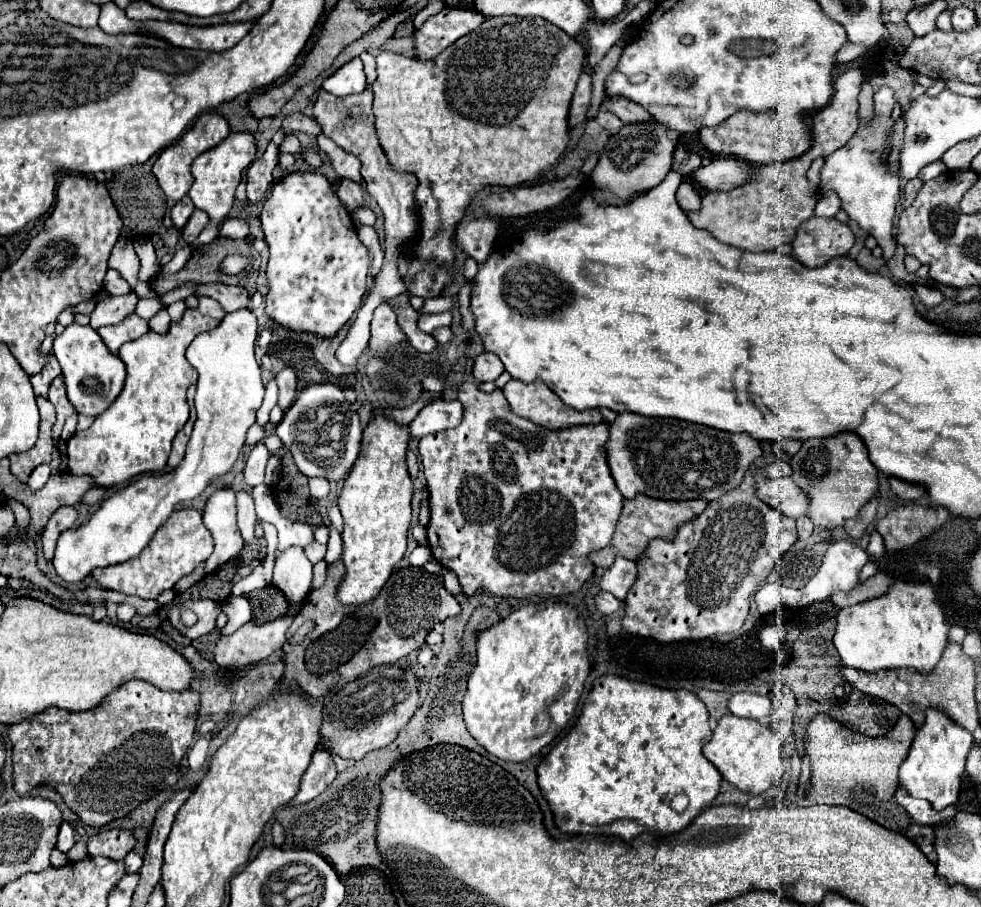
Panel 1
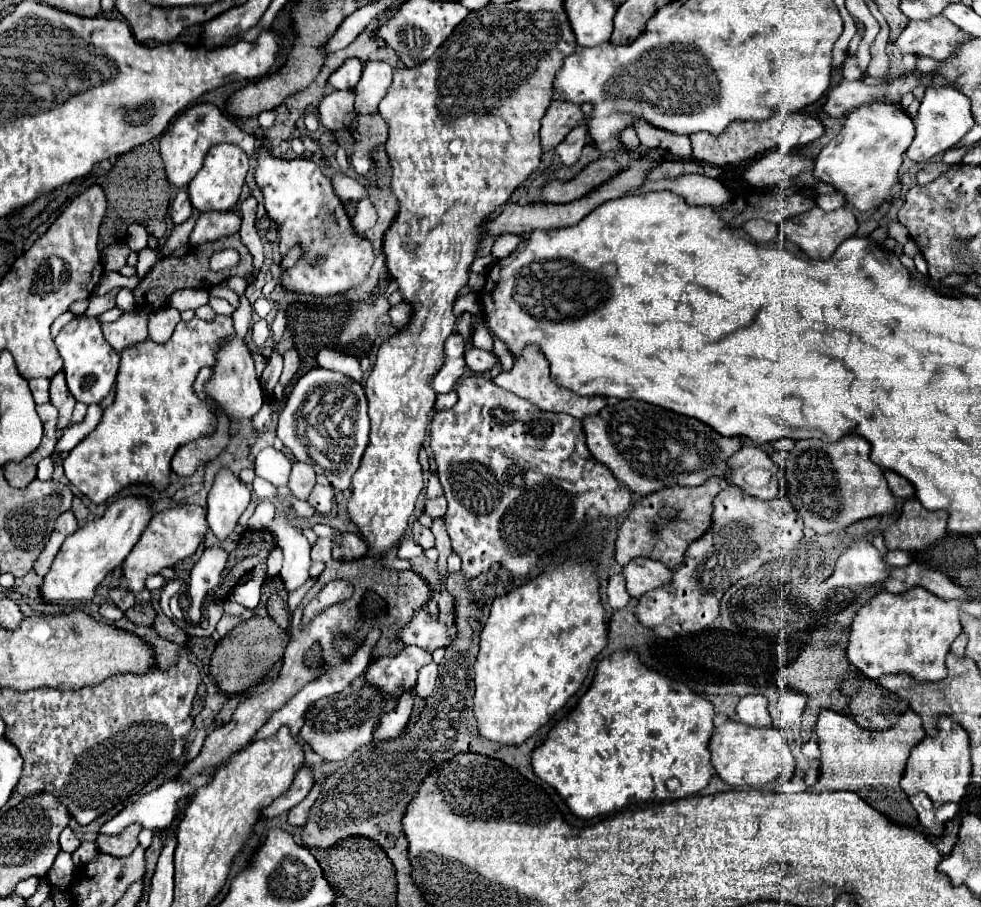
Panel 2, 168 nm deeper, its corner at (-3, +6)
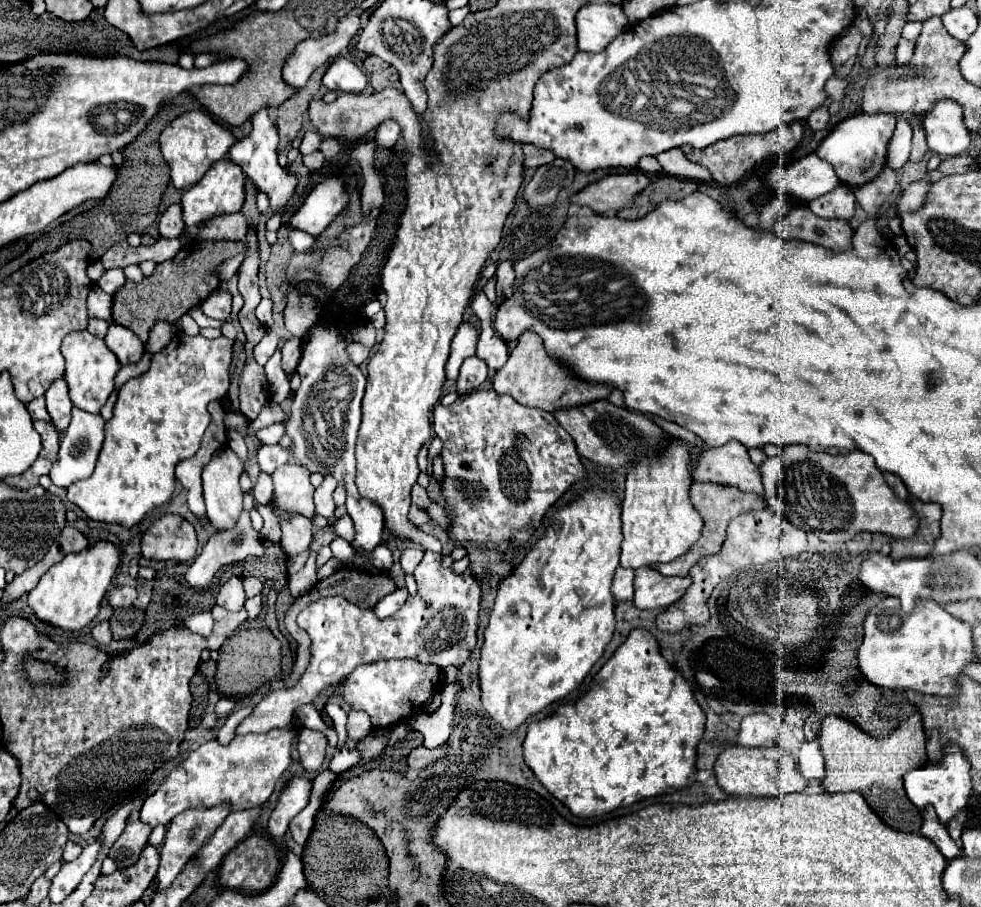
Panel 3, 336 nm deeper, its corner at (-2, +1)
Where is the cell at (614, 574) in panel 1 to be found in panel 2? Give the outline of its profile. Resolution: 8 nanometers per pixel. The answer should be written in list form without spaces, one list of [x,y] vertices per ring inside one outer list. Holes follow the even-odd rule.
[[[634,558],[628,566],[624,566],[622,574],[626,578],[626,590],[632,598],[640,598],[650,590],[662,588],[670,584],[672,578],[672,572],[664,564],[650,558]]]

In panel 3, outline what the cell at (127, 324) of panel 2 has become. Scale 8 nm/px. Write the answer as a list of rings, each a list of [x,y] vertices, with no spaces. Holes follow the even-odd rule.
[[[117,323],[109,325],[105,343],[117,355],[121,365],[137,363],[141,359],[141,355],[145,353],[145,345],[141,343],[141,339],[137,339],[137,335],[133,335],[133,331],[129,331]]]

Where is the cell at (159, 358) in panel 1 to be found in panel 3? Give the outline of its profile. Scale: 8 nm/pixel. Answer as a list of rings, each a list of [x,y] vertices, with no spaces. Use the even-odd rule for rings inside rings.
[[[177,333],[177,335],[171,339],[171,343],[169,343],[163,351],[159,351],[159,353],[155,353],[155,355],[151,357],[151,365],[149,365],[149,369],[147,369],[143,375],[139,375],[139,377],[135,377],[135,379],[129,379],[129,381],[119,389],[117,403],[115,403],[115,407],[113,407],[113,417],[105,423],[105,441],[103,441],[103,449],[101,449],[99,459],[97,459],[97,467],[95,467],[95,471],[93,471],[91,477],[81,479],[81,481],[75,481],[73,485],[67,487],[67,499],[69,499],[71,503],[75,503],[79,509],[83,509],[87,517],[91,517],[91,519],[95,519],[95,521],[119,523],[119,525],[123,525],[123,527],[133,527],[135,523],[139,523],[139,521],[143,519],[143,515],[145,515],[147,511],[155,509],[157,505],[167,503],[167,501],[171,499],[173,491],[175,491],[175,475],[173,475],[175,465],[177,465],[179,461],[189,459],[189,457],[193,457],[193,455],[197,453],[197,449],[201,447],[201,439],[203,439],[207,427],[211,425],[211,413],[207,411],[207,405],[209,405],[213,399],[223,399],[223,397],[227,395],[231,361],[233,361],[233,341],[231,341],[231,339],[227,339],[227,337],[223,337],[223,335],[217,337],[217,339],[205,339],[205,337],[201,337],[201,335],[191,337],[191,335],[185,335],[185,333]]]

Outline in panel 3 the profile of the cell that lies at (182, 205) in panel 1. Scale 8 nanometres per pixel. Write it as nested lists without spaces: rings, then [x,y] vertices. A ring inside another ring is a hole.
[[[169,205],[169,209],[159,219],[159,233],[161,237],[179,237],[185,231],[183,211],[179,205]]]

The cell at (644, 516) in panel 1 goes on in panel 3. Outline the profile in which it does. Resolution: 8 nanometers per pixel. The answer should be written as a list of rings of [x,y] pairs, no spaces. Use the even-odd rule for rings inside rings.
[[[693,483],[691,485],[691,491],[689,491],[689,497],[691,497],[691,503],[693,507],[701,513],[703,517],[703,533],[701,533],[701,539],[683,555],[679,555],[677,559],[669,561],[669,563],[655,563],[653,567],[661,573],[661,575],[679,575],[679,577],[687,577],[689,569],[705,555],[713,555],[721,549],[723,541],[725,541],[725,529],[727,529],[727,523],[729,519],[733,519],[733,515],[739,515],[741,511],[749,511],[753,507],[763,507],[765,501],[763,499],[757,499],[757,495],[747,495],[747,493],[741,493],[737,491],[737,487],[727,487],[727,485],[719,485],[719,483]]]

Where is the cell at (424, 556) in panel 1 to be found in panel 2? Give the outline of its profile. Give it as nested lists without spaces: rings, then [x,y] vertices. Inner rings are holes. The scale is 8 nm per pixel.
[[[404,538],[404,540],[400,540],[400,544],[398,544],[398,558],[416,558],[416,556],[420,556],[424,550],[414,542],[414,540],[410,540],[410,538]]]

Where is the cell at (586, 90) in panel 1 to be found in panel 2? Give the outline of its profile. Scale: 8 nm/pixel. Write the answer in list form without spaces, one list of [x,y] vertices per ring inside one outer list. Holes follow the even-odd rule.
[[[552,102],[540,122],[540,142],[542,150],[548,152],[556,148],[566,134],[580,124],[584,114],[580,112],[578,104],[572,102]]]

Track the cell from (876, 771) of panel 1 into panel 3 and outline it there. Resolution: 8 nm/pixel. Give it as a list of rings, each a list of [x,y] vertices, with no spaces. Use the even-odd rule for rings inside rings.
[[[913,713],[891,735],[881,737],[881,739],[869,737],[853,723],[841,717],[829,715],[821,723],[819,743],[825,757],[825,779],[821,783],[825,791],[829,793],[857,791],[865,797],[869,807],[889,827],[897,831],[919,833],[921,829],[919,809],[907,799],[903,791],[903,775],[909,769],[915,769],[927,761],[925,733],[923,733],[923,723],[921,723],[919,713]]]

